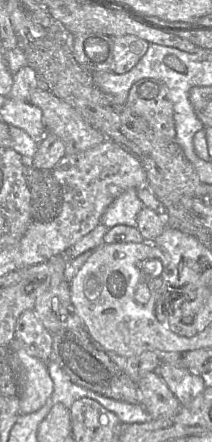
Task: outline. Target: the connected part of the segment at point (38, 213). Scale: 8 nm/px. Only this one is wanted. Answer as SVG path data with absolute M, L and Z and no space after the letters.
M25 161L24 177L31 194L32 222L51 222L60 213L62 190L52 170L39 169Z

